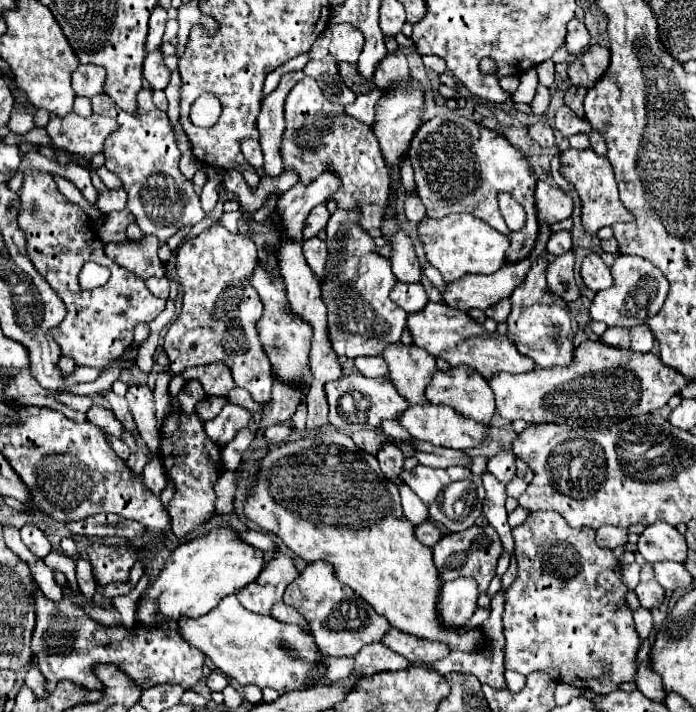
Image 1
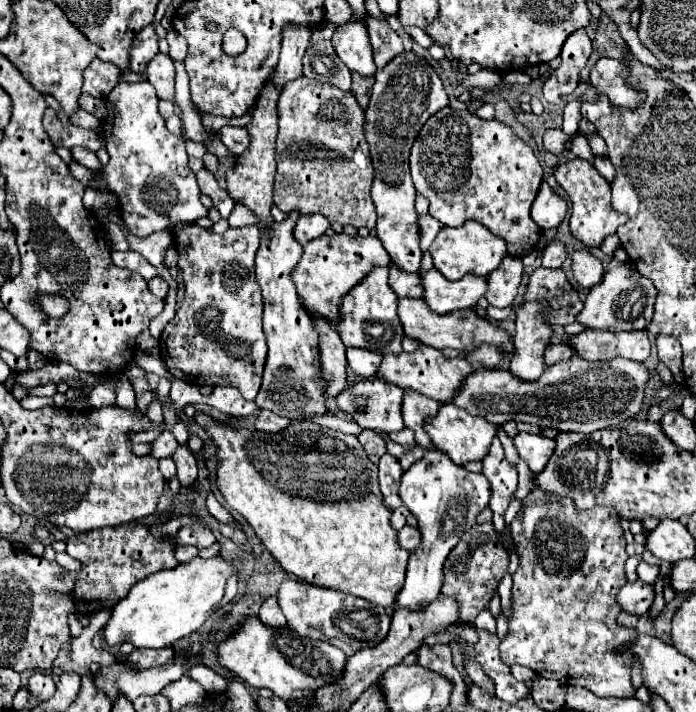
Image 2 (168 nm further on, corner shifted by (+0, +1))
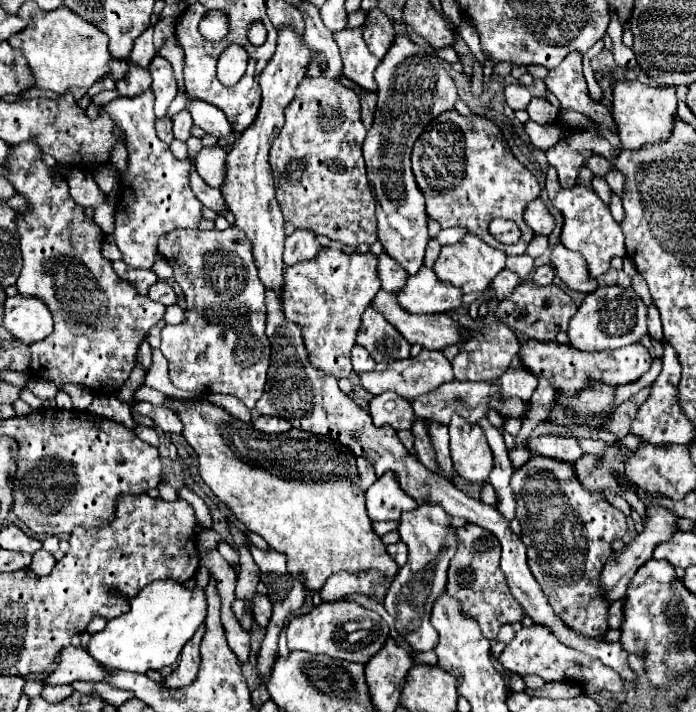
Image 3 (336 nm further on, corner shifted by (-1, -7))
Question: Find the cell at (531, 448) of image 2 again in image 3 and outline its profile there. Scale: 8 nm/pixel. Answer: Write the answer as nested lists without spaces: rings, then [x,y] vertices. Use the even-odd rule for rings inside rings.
[[[540,436],[532,438],[528,442],[528,450],[532,456],[544,456],[544,458],[554,458],[560,462],[576,462],[580,458],[582,448],[578,446],[576,438],[558,438],[558,436]]]

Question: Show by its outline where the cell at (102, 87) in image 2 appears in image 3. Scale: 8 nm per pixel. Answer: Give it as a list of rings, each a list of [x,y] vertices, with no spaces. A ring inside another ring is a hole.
[[[110,60],[110,72],[108,72],[108,76],[112,76],[114,78],[114,82],[118,82],[120,78],[124,78],[126,76],[126,72],[128,72],[128,66],[126,66],[126,62],[120,62],[120,60]]]

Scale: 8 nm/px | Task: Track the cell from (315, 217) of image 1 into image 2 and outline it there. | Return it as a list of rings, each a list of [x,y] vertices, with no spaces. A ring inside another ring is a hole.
[[[301,216],[293,228],[293,236],[299,244],[307,244],[325,234],[329,228],[329,220],[325,216]]]

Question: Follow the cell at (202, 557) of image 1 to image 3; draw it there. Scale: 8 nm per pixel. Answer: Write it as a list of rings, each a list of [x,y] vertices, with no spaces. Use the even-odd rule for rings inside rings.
[[[158,580],[144,586],[124,616],[108,620],[102,632],[92,634],[88,654],[106,668],[118,668],[144,674],[146,670],[162,670],[176,662],[184,644],[194,636],[206,620],[206,592],[202,588],[188,590],[174,580]]]

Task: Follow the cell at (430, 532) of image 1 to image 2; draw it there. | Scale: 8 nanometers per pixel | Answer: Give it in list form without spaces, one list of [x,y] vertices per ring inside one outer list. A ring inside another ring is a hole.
[[[405,526],[399,534],[397,534],[397,542],[401,548],[413,552],[419,546],[419,530],[415,526]]]

